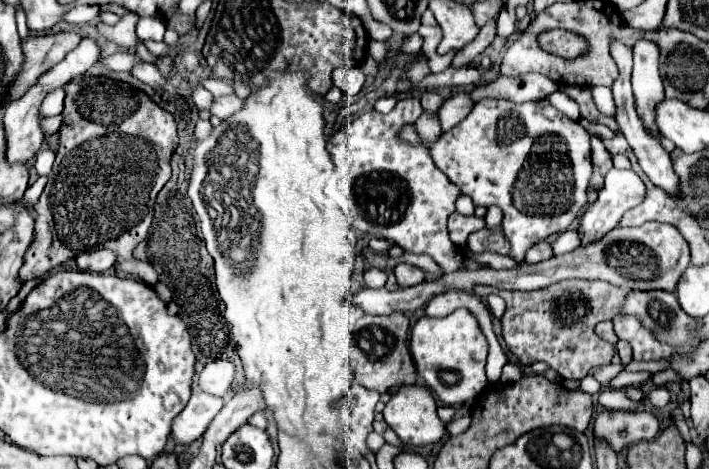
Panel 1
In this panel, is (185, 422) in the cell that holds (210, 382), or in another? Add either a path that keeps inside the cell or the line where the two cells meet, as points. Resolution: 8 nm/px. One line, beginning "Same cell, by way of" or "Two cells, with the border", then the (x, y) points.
Two cells, with the border (194, 387), (197, 387), (199, 390), (202, 390), (203, 392), (209, 393), (211, 396), (226, 398)

